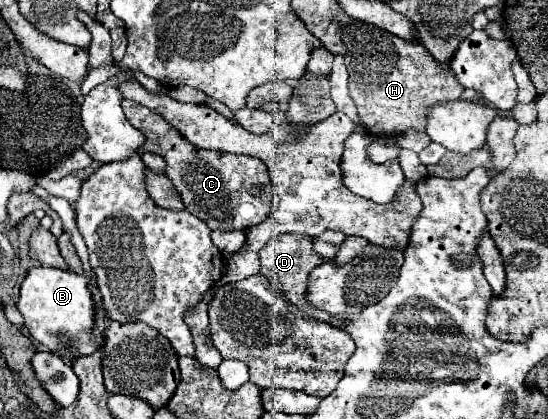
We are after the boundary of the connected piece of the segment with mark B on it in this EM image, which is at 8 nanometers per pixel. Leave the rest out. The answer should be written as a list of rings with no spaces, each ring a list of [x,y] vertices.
[[[37,266],[31,268],[23,280],[21,298],[17,302],[29,334],[41,344],[43,350],[61,356],[69,366],[73,366],[77,358],[97,352],[97,344],[93,342],[95,302],[91,290],[87,288],[87,280],[87,276],[79,276],[69,270]]]

